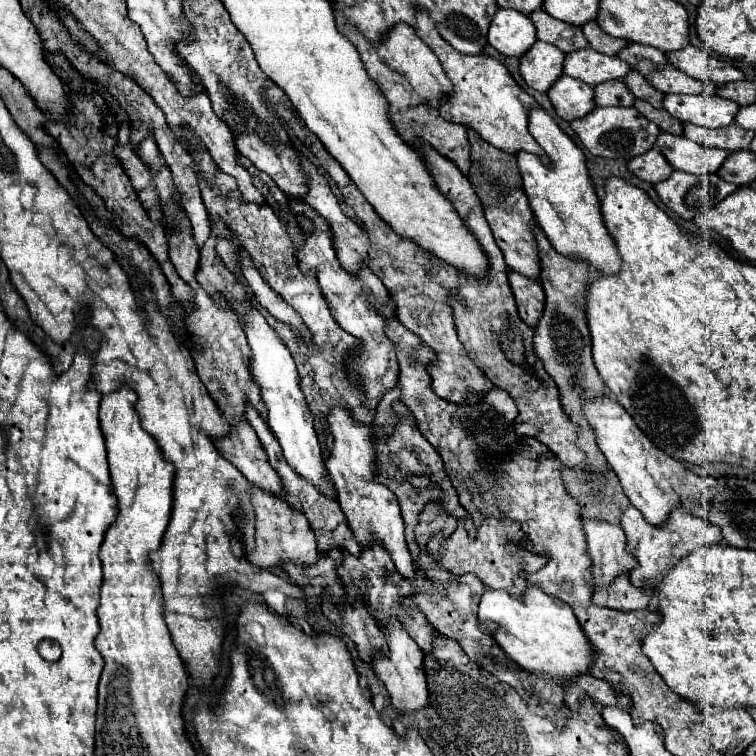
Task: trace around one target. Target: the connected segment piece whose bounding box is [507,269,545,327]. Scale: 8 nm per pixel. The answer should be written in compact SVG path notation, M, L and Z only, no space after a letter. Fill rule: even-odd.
M509 271L509 285L511 291L515 295L517 301L517 309L519 309L519 317L529 325L535 327L541 313L543 313L543 305L545 305L545 293L541 289L541 283L537 279L529 279L523 277L517 271Z

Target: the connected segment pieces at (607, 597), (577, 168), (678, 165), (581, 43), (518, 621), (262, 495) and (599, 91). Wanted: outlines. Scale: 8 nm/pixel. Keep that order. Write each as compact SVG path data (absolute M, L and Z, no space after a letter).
M621 573L611 585L597 589L593 593L593 601L601 607L617 609L617 611L637 611L647 609L649 601L653 597L653 591L633 587L627 573Z
M541 105L529 109L529 133L551 159L551 165L545 165L533 153L521 151L517 155L523 191L539 227L559 253L583 259L603 273L615 273L619 269L619 253L601 219L599 199L591 185L583 151L561 131L557 121Z
M661 133L655 145L667 157L673 169L693 175L717 173L719 165L723 165L723 161L731 155L725 149L709 149L687 137L675 137L671 133Z
M543 9L533 11L529 17L533 19L533 23L537 27L537 39L539 41L551 43L551 45L559 47L563 53L571 53L571 51L587 47L587 39L583 37L581 27L567 25L559 19L553 19Z
M529 585L521 597L509 597L507 591L487 587L479 603L479 623L497 625L491 635L511 661L523 669L545 673L557 683L585 673L593 663L593 649L583 629L577 625L573 609L547 595L539 585Z
M251 485L249 497L255 509L255 549L247 553L251 563L255 563L261 569L267 569L273 565L281 565L283 559L289 559L295 563L299 561L303 565L311 565L317 561L315 535L309 527L307 517L299 509L293 509L285 499L275 497L273 493L259 489L257 485Z
M605 81L595 87L595 105L633 105L635 97L629 93L629 89L623 85L623 81Z

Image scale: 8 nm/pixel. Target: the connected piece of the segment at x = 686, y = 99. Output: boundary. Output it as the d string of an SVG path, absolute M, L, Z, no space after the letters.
M665 95L665 109L683 123L695 123L703 127L727 127L733 123L739 105L723 97L707 95Z

